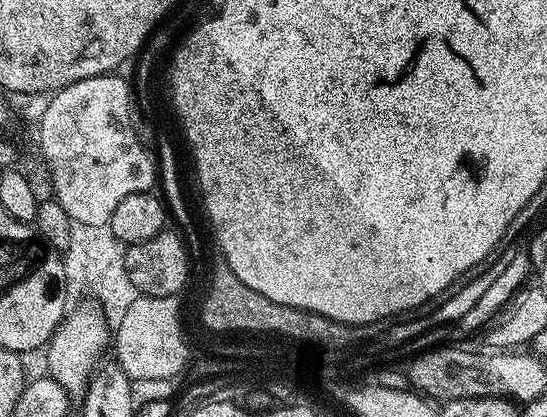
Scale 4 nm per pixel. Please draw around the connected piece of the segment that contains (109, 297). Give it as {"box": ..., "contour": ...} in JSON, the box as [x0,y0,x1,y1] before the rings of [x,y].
{"box":[62,224,139,328],"contour":[[[77,224],[71,226],[70,241],[65,251],[62,251],[63,273],[65,286],[72,293],[98,294],[96,301],[105,314],[110,327],[116,328],[125,318],[129,306],[139,296],[136,288],[131,284],[126,272],[126,247],[123,242],[113,235],[109,224]]]}

